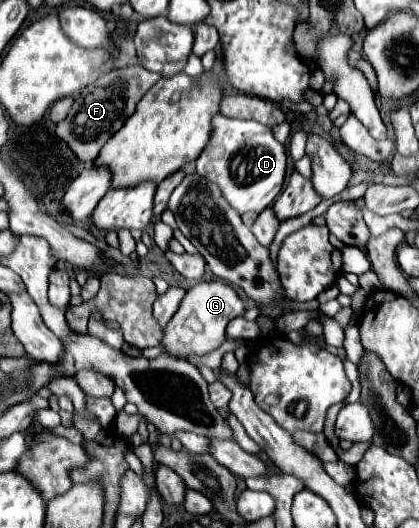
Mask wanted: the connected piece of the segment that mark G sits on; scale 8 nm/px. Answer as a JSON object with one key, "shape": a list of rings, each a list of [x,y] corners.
{"shape":[[[221,280],[197,282],[193,288],[187,290],[185,300],[181,302],[175,316],[169,320],[167,328],[163,330],[165,336],[163,336],[161,344],[165,346],[165,352],[173,358],[187,360],[189,356],[205,356],[205,354],[217,350],[225,342],[227,324],[233,318],[243,316],[243,314],[245,314],[243,300],[229,284],[225,284]]]}

